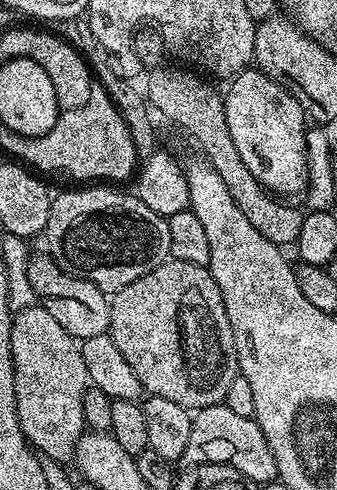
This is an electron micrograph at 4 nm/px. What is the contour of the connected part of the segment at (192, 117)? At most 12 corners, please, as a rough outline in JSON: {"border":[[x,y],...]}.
{"border":[[173,63],[145,77],[148,104],[198,143],[253,227],[292,246],[304,212],[241,160],[222,94]]}

